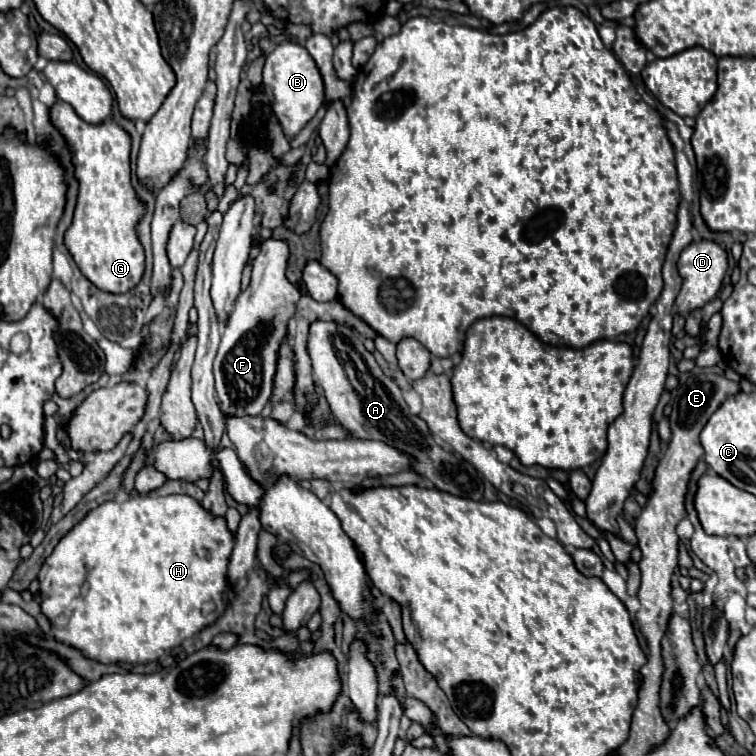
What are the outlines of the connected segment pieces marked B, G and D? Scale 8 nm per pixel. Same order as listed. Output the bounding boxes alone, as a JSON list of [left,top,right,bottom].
[[264,43,324,137],[52,101,146,293],[676,239,728,317]]

